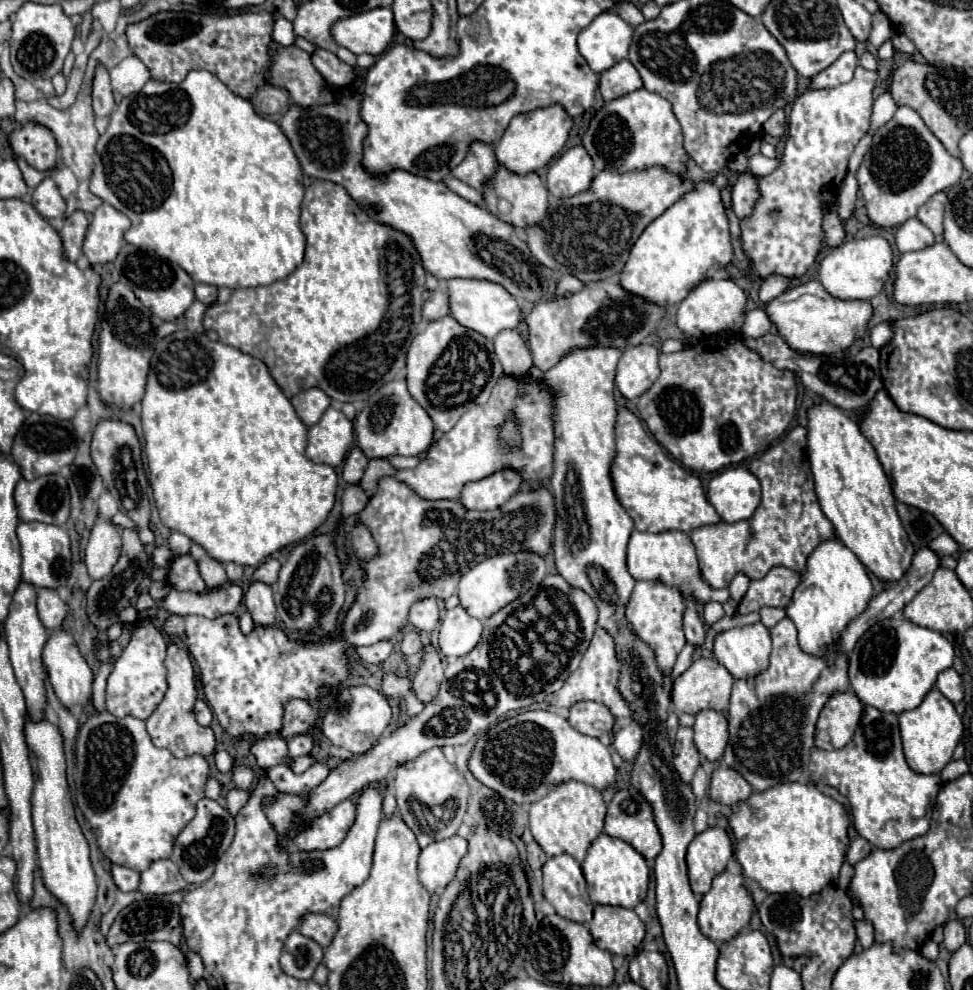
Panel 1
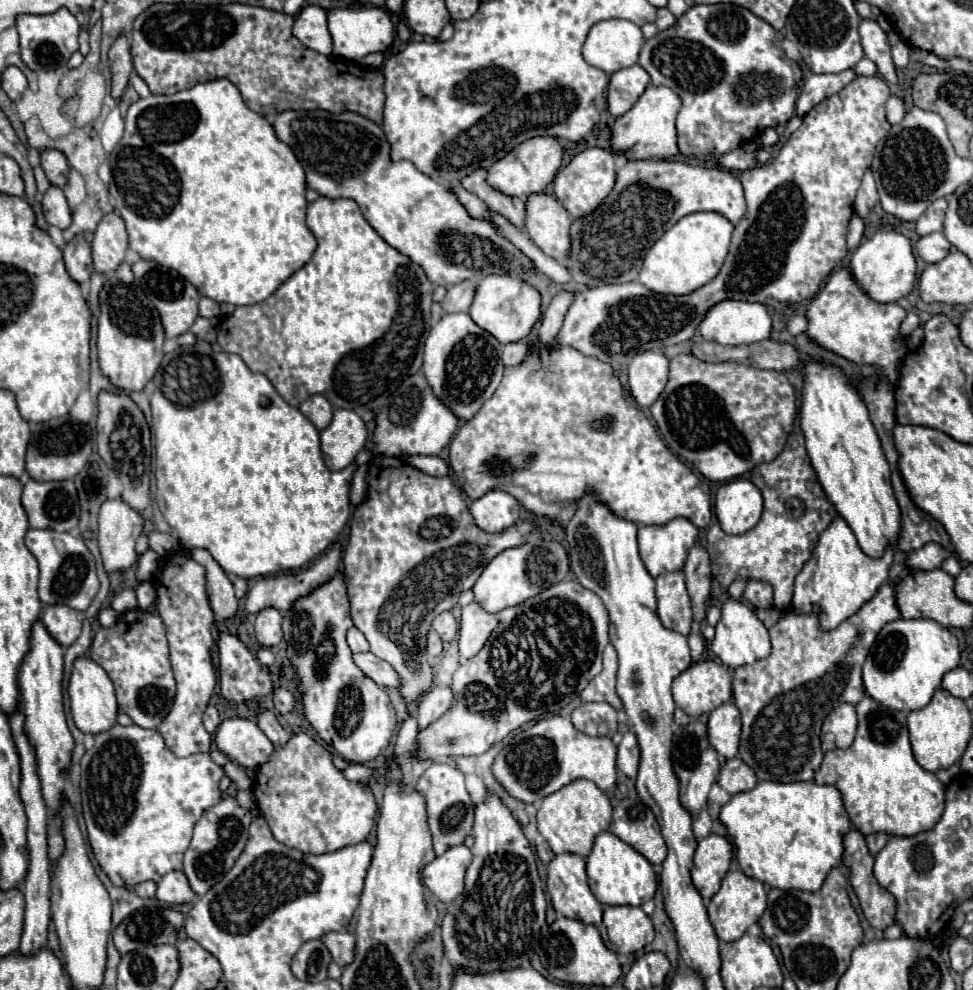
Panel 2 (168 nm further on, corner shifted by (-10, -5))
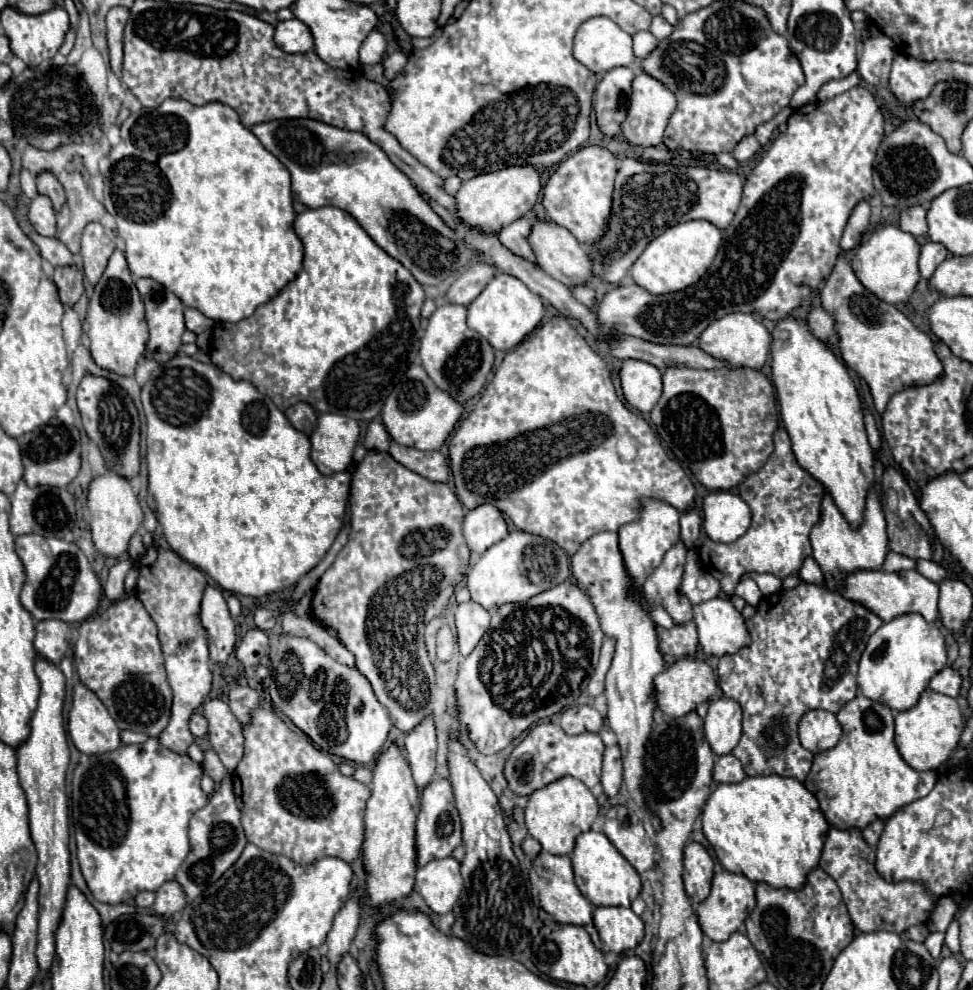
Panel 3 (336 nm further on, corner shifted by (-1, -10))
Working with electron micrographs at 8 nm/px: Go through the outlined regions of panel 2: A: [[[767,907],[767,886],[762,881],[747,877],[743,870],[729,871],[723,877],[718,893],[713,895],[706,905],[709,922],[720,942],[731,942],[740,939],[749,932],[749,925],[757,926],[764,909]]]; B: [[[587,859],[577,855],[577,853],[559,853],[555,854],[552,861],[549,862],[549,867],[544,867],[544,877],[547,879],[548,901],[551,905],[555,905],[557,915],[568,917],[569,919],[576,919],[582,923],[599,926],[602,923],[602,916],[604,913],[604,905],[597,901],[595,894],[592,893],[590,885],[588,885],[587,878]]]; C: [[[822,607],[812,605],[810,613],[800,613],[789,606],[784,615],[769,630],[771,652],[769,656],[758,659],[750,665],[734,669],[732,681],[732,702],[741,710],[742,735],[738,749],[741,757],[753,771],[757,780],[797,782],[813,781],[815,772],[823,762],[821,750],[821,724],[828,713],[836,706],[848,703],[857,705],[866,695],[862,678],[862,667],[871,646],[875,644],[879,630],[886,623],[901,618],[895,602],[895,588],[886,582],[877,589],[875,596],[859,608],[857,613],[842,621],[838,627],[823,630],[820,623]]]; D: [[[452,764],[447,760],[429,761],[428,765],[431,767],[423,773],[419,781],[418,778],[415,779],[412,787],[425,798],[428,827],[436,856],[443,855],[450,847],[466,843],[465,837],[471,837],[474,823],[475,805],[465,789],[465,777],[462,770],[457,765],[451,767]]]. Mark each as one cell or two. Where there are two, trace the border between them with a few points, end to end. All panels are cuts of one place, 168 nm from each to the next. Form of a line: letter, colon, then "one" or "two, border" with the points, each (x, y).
A: one
B: one
C: one
D: one

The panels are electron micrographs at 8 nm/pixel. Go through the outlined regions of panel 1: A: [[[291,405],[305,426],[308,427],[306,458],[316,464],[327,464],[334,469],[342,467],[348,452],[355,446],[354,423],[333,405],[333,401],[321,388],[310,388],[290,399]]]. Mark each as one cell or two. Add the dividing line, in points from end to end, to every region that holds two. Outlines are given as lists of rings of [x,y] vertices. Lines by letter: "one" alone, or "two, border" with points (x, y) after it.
A: two, border (333, 405), (315, 423), (308, 427)

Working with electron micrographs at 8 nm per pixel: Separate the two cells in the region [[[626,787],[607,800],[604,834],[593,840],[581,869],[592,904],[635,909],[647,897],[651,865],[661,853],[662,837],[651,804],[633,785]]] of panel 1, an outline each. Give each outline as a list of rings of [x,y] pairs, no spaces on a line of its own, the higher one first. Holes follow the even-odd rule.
[[[627,784],[626,787],[615,792],[613,800],[610,798],[607,800],[608,808],[605,816],[604,834],[627,842],[645,858],[646,863],[652,865],[662,850],[662,837],[657,823],[655,823],[653,808],[637,788],[630,784]]]
[[[608,834],[599,835],[587,851],[581,869],[585,875],[589,898],[594,905],[635,909],[647,897],[651,864],[646,863],[645,858],[633,846],[619,838],[612,838]]]

